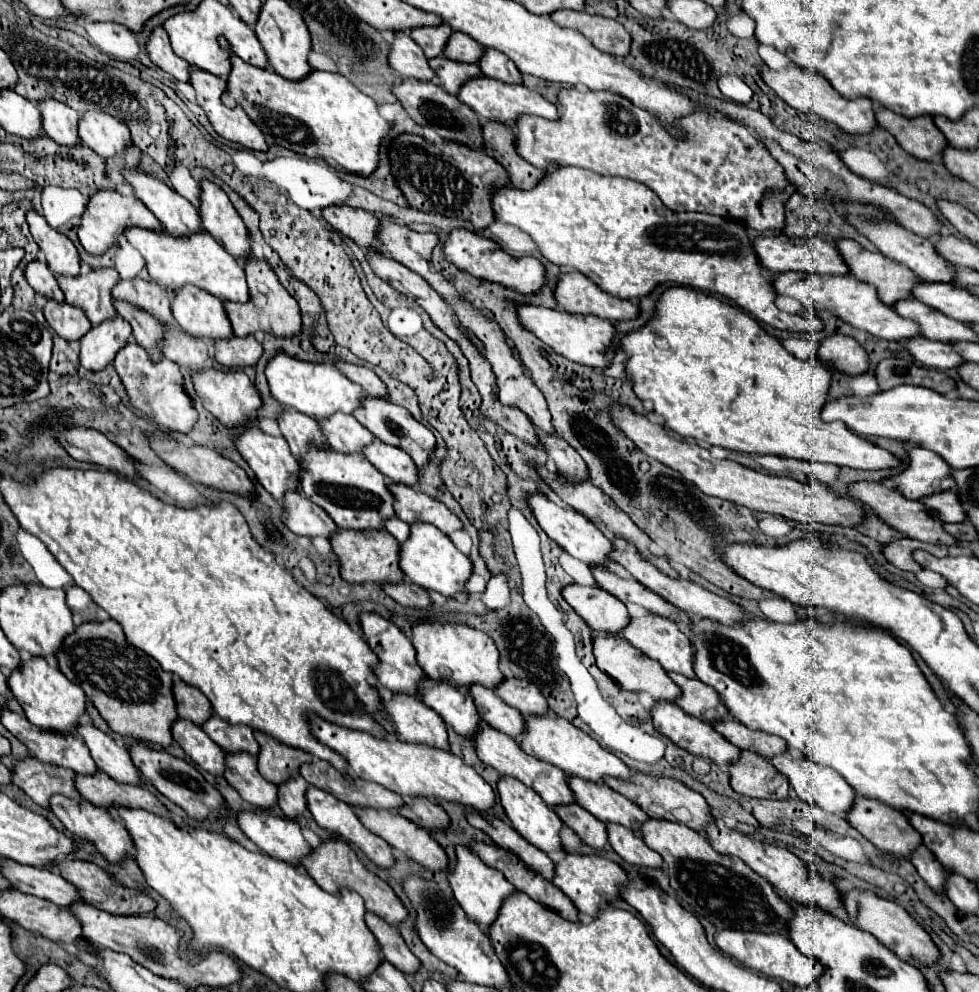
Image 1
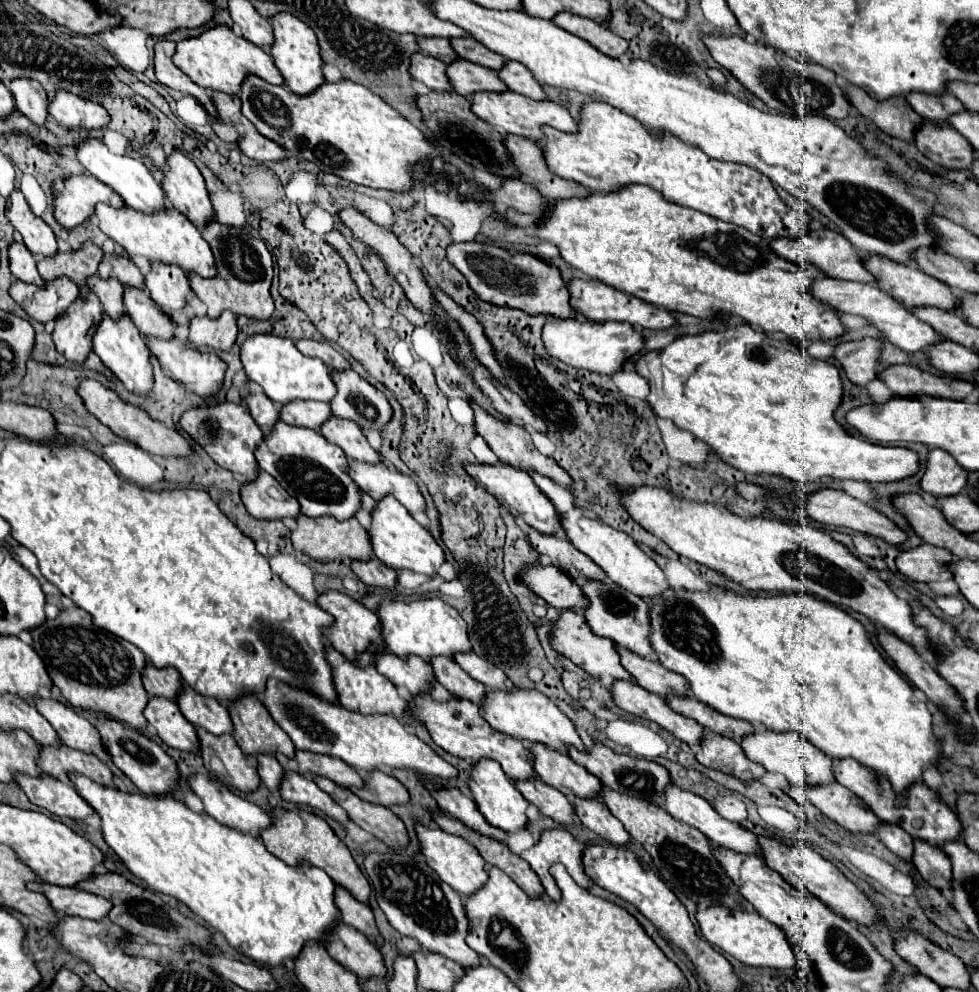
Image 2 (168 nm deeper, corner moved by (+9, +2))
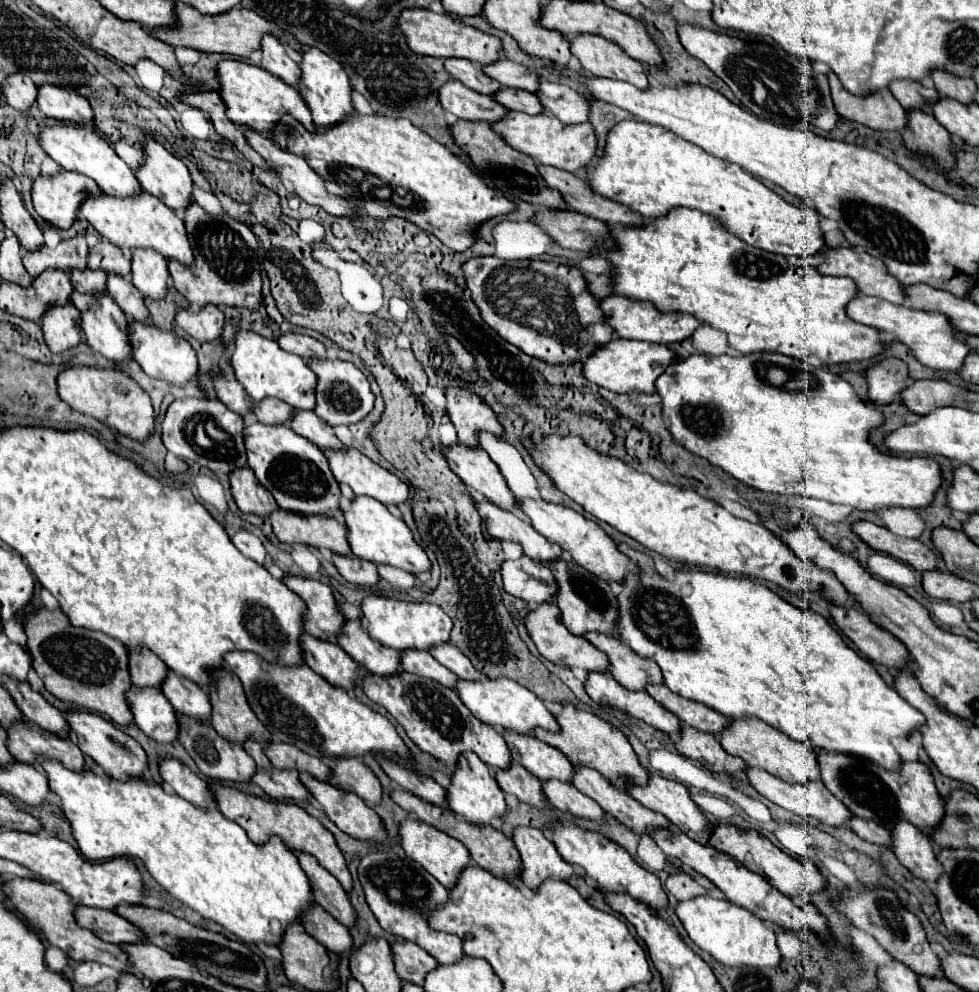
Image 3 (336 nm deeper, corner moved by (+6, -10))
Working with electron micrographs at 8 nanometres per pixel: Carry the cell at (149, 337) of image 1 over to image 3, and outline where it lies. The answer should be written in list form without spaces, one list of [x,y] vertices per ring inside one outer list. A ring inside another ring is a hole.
[[[72,270],[70,272],[72,286],[78,292],[102,292],[106,290],[106,272],[104,270]]]

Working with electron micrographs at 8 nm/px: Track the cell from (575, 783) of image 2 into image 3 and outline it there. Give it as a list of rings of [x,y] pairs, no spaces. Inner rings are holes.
[[[502,730],[502,736],[510,748],[512,760],[518,762],[532,772],[542,782],[556,778],[562,782],[572,780],[572,764],[570,760],[550,744],[540,742],[532,734],[516,734],[512,730]]]

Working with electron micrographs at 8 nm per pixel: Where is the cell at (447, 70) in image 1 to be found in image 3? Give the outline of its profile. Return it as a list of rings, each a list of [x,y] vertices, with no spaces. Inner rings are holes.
[[[504,88],[502,92],[498,92],[494,96],[494,100],[508,110],[524,112],[524,114],[530,114],[530,116],[542,114],[542,110],[544,110],[540,100],[534,94],[530,94],[526,90],[518,90],[518,88]]]

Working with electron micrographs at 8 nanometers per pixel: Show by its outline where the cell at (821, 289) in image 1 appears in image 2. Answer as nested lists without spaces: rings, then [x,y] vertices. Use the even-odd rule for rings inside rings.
[[[817,278],[813,280],[811,294],[815,300],[835,308],[837,312],[847,312],[847,314],[857,314],[863,316],[875,326],[891,344],[899,346],[901,350],[907,352],[917,352],[925,350],[933,342],[939,340],[939,334],[925,322],[917,320],[905,306],[901,306],[897,300],[893,300],[889,294],[885,294],[881,288],[875,284],[865,284],[865,282],[849,282],[849,280],[837,280],[837,278]]]

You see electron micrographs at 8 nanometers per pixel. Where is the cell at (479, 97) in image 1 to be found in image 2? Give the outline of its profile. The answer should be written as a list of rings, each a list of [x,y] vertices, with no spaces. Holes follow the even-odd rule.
[[[475,92],[471,94],[471,110],[485,120],[487,124],[491,124],[493,128],[501,130],[501,132],[509,132],[509,134],[517,134],[517,136],[525,136],[525,138],[535,138],[541,140],[541,126],[553,126],[561,132],[577,132],[577,122],[569,116],[569,112],[551,102],[551,100],[533,100],[527,96],[521,96],[517,92]]]

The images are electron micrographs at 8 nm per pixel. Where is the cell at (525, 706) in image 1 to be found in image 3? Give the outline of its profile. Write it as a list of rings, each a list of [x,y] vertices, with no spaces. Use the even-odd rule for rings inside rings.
[[[438,644],[434,648],[430,648],[430,654],[442,664],[446,666],[448,670],[452,670],[458,678],[464,678],[464,680],[478,680],[482,678],[474,666],[468,662],[468,658],[452,644]]]

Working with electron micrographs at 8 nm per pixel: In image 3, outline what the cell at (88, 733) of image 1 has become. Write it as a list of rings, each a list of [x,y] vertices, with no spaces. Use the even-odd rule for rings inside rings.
[[[4,676],[2,686],[8,690],[14,704],[28,720],[32,720],[32,722],[40,724],[42,728],[56,732],[60,736],[68,734],[68,722],[66,722],[64,714],[60,710],[56,710],[52,704],[48,704],[42,698],[42,694],[34,692],[28,682],[20,682],[20,680]]]

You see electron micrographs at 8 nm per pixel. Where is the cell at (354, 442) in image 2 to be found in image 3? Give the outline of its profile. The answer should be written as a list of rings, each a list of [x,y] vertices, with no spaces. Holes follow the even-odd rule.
[[[294,410],[288,426],[318,448],[344,448],[344,444],[334,436],[332,428],[310,410]]]

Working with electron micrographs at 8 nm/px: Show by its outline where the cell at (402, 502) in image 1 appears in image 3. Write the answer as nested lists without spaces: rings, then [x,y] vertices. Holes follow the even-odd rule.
[[[348,446],[344,450],[330,448],[330,450],[322,450],[322,452],[328,458],[328,464],[330,464],[330,470],[332,470],[334,478],[338,482],[348,484],[354,490],[354,494],[372,496],[372,498],[376,498],[376,500],[380,500],[384,504],[392,504],[392,506],[396,506],[396,504],[400,504],[400,502],[404,502],[408,498],[408,486],[398,476],[394,476],[392,472],[388,472],[382,466],[374,464],[370,458],[366,458],[356,448],[352,448],[352,446]]]

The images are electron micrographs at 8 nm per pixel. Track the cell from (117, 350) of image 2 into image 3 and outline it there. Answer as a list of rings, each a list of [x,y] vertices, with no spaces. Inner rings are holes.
[[[72,292],[70,294],[70,304],[74,304],[80,310],[80,328],[84,332],[84,338],[88,342],[88,346],[94,352],[100,352],[106,358],[112,358],[114,362],[124,362],[128,358],[132,358],[132,348],[128,344],[128,320],[124,316],[124,312],[120,310],[120,306],[112,300],[112,296],[108,292]]]

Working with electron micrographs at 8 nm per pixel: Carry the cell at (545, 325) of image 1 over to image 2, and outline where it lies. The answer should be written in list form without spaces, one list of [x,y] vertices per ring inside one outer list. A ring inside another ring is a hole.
[[[549,316],[541,336],[547,352],[553,358],[573,368],[583,368],[599,374],[609,374],[609,376],[615,374],[627,358],[635,356],[643,348],[643,336],[635,332],[631,324],[625,324],[625,322],[593,322],[585,318]]]

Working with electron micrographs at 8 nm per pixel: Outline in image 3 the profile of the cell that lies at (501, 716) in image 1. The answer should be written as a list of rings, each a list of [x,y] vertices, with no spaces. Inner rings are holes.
[[[404,650],[404,652],[400,652],[400,666],[406,672],[436,680],[448,688],[454,688],[454,682],[458,678],[448,668],[444,668],[440,662],[436,662],[432,658],[432,654],[426,650]]]

